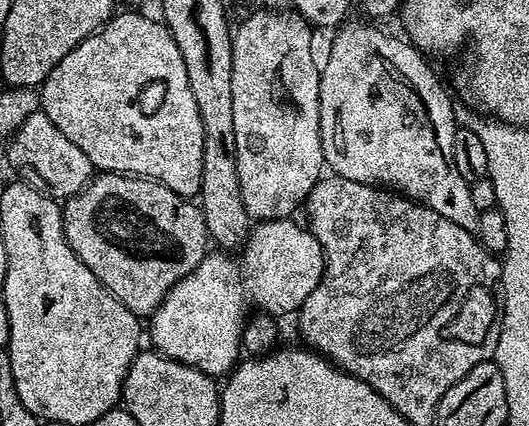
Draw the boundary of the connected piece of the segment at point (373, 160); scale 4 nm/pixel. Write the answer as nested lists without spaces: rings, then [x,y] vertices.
[[[344,21],[334,31],[335,39],[319,76],[319,131],[324,163],[330,169],[332,166],[340,178],[386,188],[474,232],[480,210],[473,205],[471,183],[464,180],[461,172],[457,172],[457,164],[453,164],[455,110],[442,84],[435,79],[427,63],[430,61],[410,41],[394,38],[378,30],[378,25],[351,21]]]

